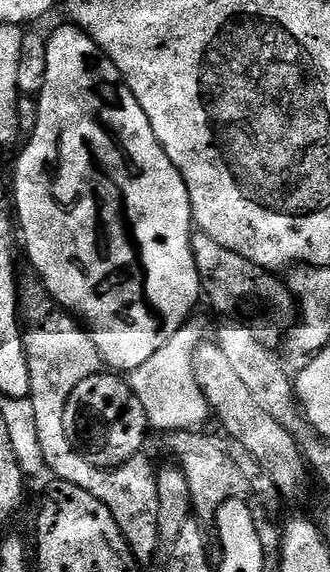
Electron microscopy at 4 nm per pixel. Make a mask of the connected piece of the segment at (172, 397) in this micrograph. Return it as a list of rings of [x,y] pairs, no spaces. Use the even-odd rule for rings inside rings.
[[[198,315],[192,316],[189,321],[185,323],[183,328],[180,328],[179,331],[175,333],[163,345],[163,347],[159,348],[158,351],[155,351],[155,354],[151,355],[151,359],[147,359],[147,363],[143,363],[143,367],[139,367],[135,370],[135,372],[131,375],[131,384],[133,386],[133,393],[135,396],[139,399],[139,403],[143,403],[143,411],[147,411],[147,419],[150,423],[150,428],[152,430],[159,431],[167,431],[167,433],[174,433],[174,432],[181,432],[181,433],[193,433],[193,432],[200,432],[201,430],[204,430],[205,426],[208,424],[208,421],[211,417],[211,410],[209,407],[209,404],[206,401],[206,397],[202,393],[202,389],[198,385],[198,380],[195,379],[195,373],[194,373],[194,353],[197,350],[198,346],[202,344],[208,337],[206,337],[208,331],[210,334],[211,331],[211,325],[209,329],[209,323],[208,321],[203,317],[197,317]]]

